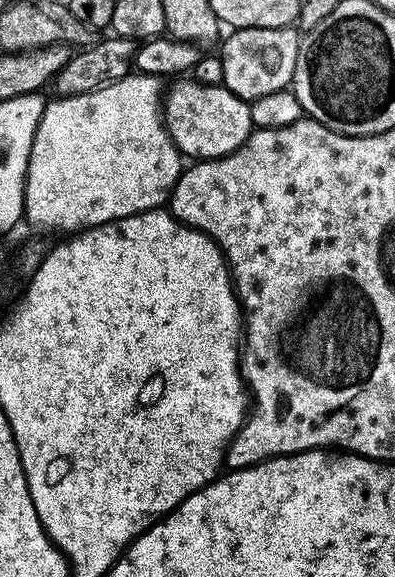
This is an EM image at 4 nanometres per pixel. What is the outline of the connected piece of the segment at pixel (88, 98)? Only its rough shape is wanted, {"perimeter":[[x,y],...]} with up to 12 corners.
{"perimeter":[[159,76],[45,104],[27,222],[165,204],[184,159]]}

